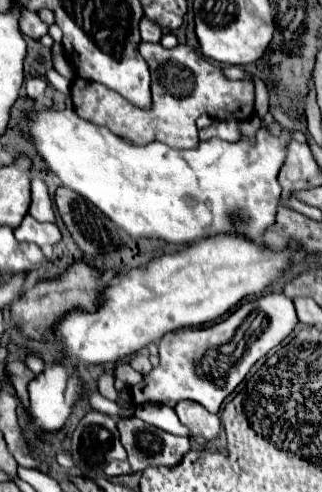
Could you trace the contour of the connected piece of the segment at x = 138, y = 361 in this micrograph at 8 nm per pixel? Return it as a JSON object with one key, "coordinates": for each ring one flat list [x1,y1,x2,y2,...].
{"coordinates":[[147,351,137,353,137,355,131,359,131,367,133,367,135,371,139,371,141,375,149,375,151,369,153,369,153,365,151,365,151,361,149,361,149,353,147,353]]}

